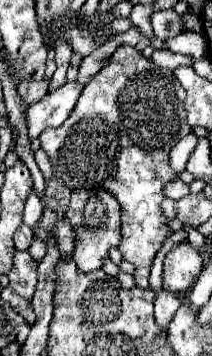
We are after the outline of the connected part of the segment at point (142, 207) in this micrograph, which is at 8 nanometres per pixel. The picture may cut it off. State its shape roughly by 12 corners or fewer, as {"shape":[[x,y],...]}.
{"shape":[[119,46],[63,126],[55,178],[121,204],[119,250],[149,288],[191,134],[185,88]]}

